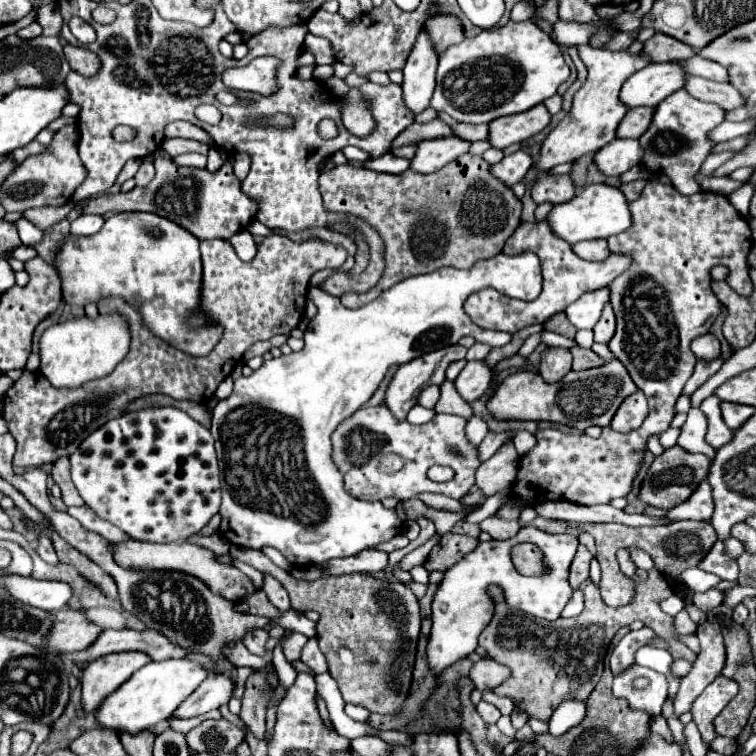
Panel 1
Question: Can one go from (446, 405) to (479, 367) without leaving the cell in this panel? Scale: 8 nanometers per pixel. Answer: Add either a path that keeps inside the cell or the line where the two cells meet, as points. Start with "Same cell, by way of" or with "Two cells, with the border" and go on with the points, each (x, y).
Two cells, with the border (453, 382), (453, 384), (455, 384), (455, 388), (457, 388), (457, 392), (461, 395), (461, 398), (463, 398), (465, 402), (469, 403)

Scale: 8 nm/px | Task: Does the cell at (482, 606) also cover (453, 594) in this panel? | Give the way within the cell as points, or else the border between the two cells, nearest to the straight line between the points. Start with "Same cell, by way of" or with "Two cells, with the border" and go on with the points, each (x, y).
Same cell, by way of (477, 609)

